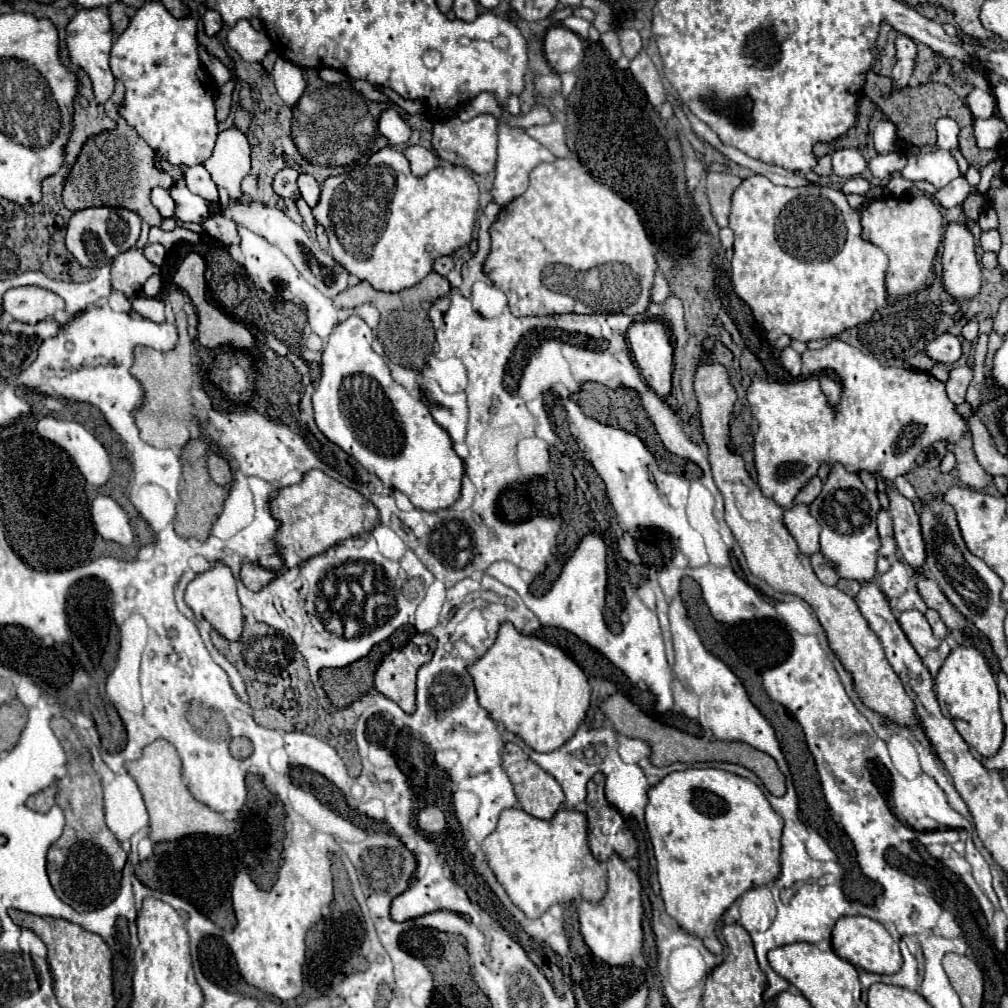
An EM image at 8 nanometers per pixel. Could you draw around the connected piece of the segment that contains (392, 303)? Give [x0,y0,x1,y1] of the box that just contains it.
[334,271,450,371]

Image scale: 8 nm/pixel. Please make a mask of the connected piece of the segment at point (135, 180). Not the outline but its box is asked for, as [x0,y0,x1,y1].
[62,81,174,225]

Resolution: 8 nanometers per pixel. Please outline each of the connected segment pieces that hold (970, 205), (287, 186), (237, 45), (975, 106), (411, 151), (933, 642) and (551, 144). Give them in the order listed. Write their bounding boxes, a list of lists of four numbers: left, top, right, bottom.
[[964,195,988,221],[272,167,300,201],[226,21,272,62],[968,89,996,119],[406,145,438,177],[898,611,940,657],[526,121,570,157]]

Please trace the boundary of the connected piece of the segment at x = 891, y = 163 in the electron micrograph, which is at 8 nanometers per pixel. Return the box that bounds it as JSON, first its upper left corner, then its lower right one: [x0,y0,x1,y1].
[868,153,906,179]

